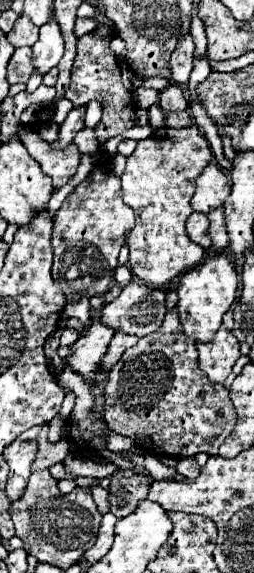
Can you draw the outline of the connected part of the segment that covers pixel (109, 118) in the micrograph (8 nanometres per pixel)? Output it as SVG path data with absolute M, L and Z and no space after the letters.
M86 33L78 39L78 53L76 53L74 67L72 67L72 79L66 89L66 99L70 99L78 107L92 99L102 103L102 119L94 127L96 139L100 143L106 143L108 139L128 131L132 127L132 113L134 113L132 93L122 85L120 67L116 63L116 57L112 55L108 43L110 43L108 39L102 39L94 33Z

